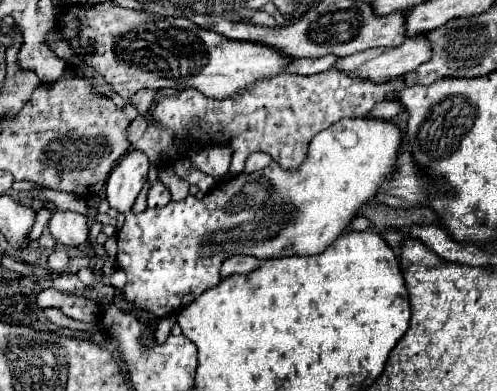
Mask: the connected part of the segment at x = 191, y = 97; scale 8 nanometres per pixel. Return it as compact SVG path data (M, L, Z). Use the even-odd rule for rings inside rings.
M329 68L325 72L319 74L311 74L311 76L301 76L301 74L287 74L285 76L275 76L273 80L263 80L261 84L255 84L253 88L249 88L249 92L241 92L241 96L235 98L225 98L225 100L217 100L217 98L207 98L201 96L201 92L197 88L185 88L177 94L171 96L161 96L157 100L157 104L153 104L147 114L153 116L153 124L147 122L147 114L139 114L127 128L127 138L133 150L141 150L147 154L149 164L161 168L173 166L177 160L183 160L189 152L189 148L203 148L207 144L215 144L215 146L229 146L233 150L233 166L235 166L235 174L239 174L245 166L245 160L249 154L253 152L267 152L273 156L273 160L289 172L295 172L307 156L309 150L309 142L311 138L329 128L333 122L341 120L341 118L365 118L375 104L385 102L385 100L397 100L397 92L405 88L405 78L397 76L397 78L389 78L385 82L373 82L373 80L363 80L359 76L349 76L347 72L341 72L337 68Z

